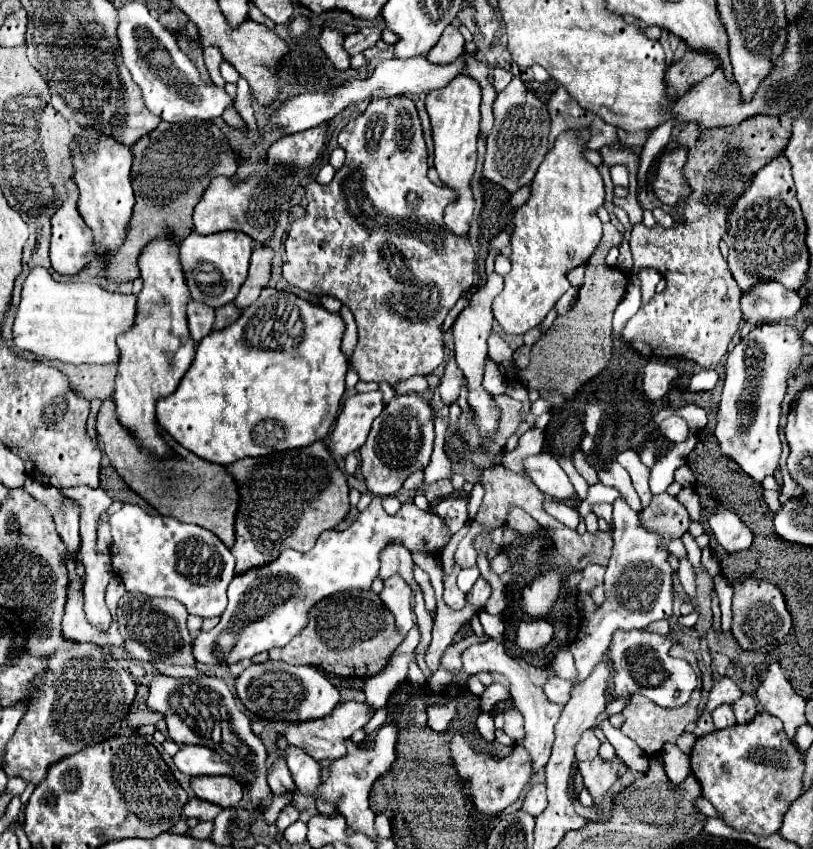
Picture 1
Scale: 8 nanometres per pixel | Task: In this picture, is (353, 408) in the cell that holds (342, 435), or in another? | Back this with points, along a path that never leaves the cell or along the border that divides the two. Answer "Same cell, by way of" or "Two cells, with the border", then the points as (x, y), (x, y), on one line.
Same cell, by way of (340, 434)

